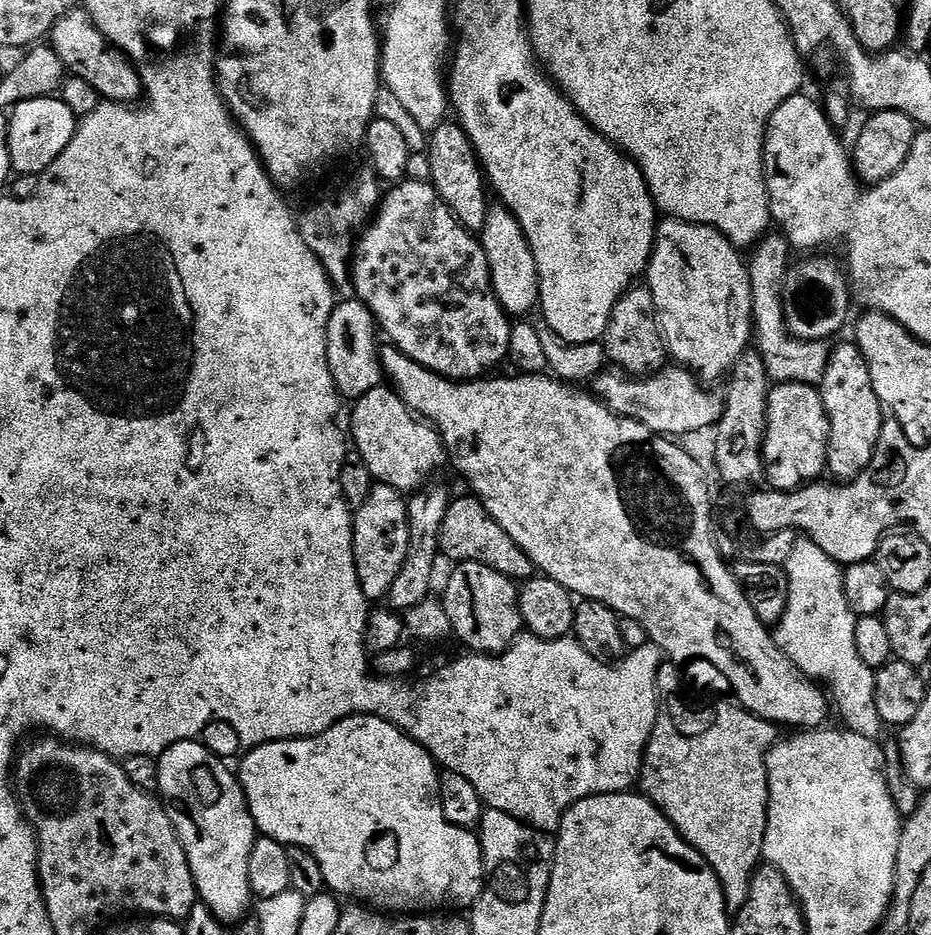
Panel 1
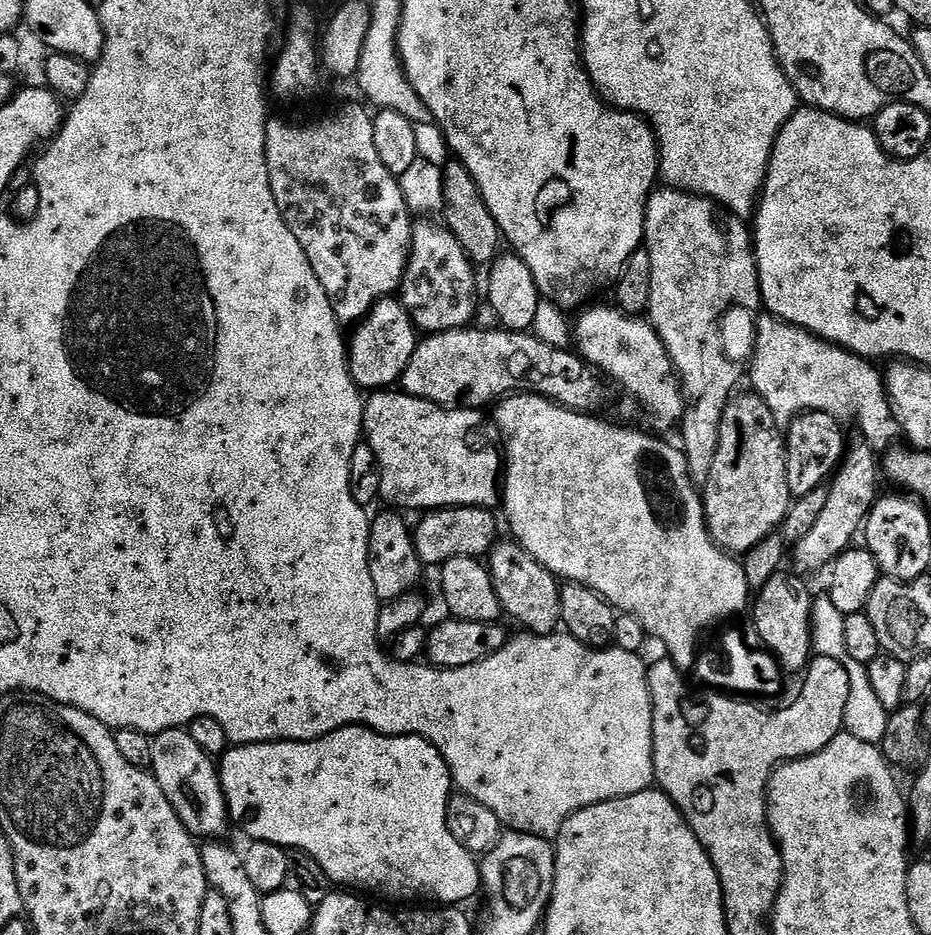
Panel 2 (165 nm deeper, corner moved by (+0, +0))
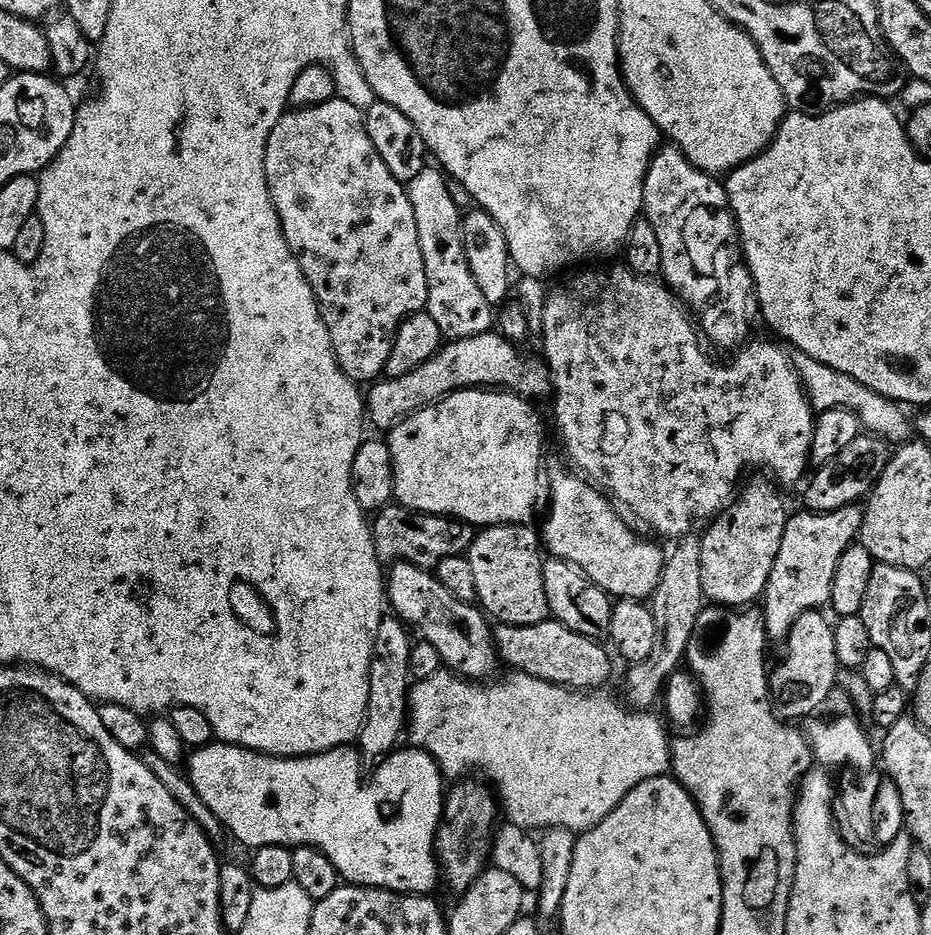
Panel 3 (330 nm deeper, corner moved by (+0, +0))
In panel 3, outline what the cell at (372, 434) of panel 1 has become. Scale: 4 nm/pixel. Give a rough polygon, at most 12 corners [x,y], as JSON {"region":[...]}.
{"region":[[464,388],[386,436],[395,503],[527,525],[544,424]]}

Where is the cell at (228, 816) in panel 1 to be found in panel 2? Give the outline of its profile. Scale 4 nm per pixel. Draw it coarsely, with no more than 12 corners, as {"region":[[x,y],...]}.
{"region":[[184,728],[152,737],[150,769],[191,836],[230,828],[217,761]]}

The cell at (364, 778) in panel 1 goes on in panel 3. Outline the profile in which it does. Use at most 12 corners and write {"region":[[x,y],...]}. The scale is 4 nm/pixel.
{"region":[[401,747],[267,756],[186,775],[248,850],[316,848],[358,888],[442,880],[446,777]]}

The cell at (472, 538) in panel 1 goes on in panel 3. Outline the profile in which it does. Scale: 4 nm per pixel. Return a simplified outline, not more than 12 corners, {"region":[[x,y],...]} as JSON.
{"region":[[389,506],[371,521],[384,562],[434,570],[463,556],[477,529]]}

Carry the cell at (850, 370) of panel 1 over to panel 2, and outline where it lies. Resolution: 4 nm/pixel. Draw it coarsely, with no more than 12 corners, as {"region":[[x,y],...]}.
{"region":[[877,449],[845,451],[826,506],[794,546],[795,571],[853,547],[882,481]]}

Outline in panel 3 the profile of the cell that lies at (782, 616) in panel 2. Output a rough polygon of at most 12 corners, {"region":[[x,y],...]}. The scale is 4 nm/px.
{"region":[[794,622],[770,672],[781,717],[815,717],[842,676],[834,624]]}

